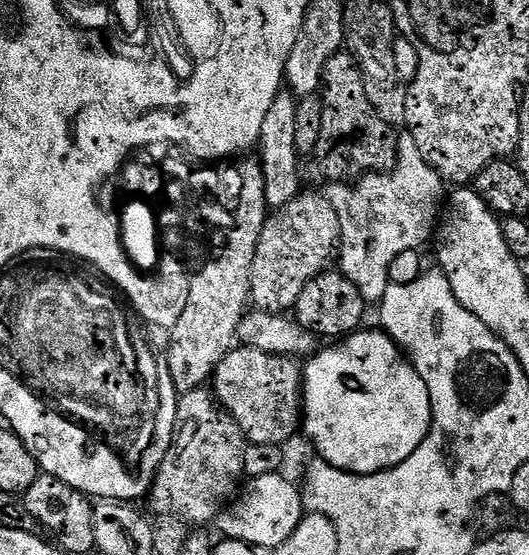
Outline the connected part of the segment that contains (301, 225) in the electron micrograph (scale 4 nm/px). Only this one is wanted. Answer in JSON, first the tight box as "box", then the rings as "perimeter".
{"box":[250,191,340,315],"perimeter":[[[314,191],[299,192],[285,205],[275,208],[265,221],[264,228],[258,239],[258,247],[254,254],[254,265],[250,276],[250,303],[257,311],[269,311],[275,315],[291,312],[296,306],[302,289],[314,277],[318,277],[333,262],[340,246],[340,222],[334,205],[327,194]]]}

